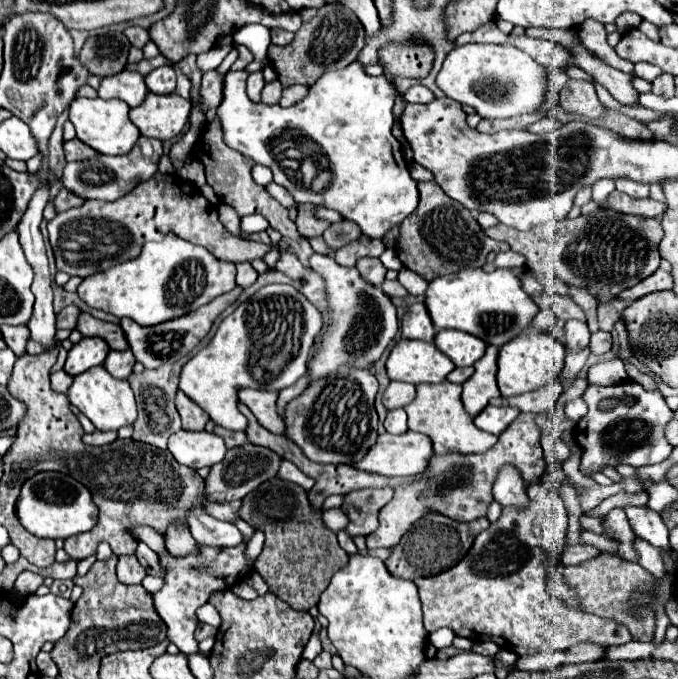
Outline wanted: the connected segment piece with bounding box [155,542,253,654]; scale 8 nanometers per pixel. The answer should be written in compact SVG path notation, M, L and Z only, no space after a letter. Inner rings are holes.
M245 542L235 548L201 546L199 554L191 554L185 558L161 556L161 562L167 568L167 576L165 576L165 586L159 592L155 592L155 608L167 624L169 642L173 642L183 654L197 652L197 640L193 638L193 632L199 620L195 616L195 610L207 602L211 592L233 588L237 582L243 580L245 574L253 570L253 562L249 562L243 556L243 550L245 550ZM221 576L225 576L227 582L219 582Z

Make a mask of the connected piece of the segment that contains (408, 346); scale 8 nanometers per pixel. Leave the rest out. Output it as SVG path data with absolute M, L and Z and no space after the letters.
M401 338L387 358L389 378L409 384L443 382L453 368L455 364L451 358L447 358L447 354L443 354L433 342L425 340Z

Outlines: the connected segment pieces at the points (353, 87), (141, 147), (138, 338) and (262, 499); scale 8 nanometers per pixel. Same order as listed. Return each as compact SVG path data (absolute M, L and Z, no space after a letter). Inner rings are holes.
M359 60L340 70L327 71L309 87L309 92L301 104L291 108L282 108L278 104L269 106L263 102L249 100L245 92L245 70L227 72L223 102L217 108L217 116L223 130L223 140L233 150L251 158L257 164L267 166L273 172L273 180L281 184L295 198L297 204L319 204L333 208L343 214L343 218L353 220L361 226L363 234L381 238L393 224L403 222L419 204L419 188L411 178L405 160L395 160L395 152L401 152L401 144L391 134L393 126L393 104L397 98L397 86L387 76L369 76L365 64ZM311 154L307 164L301 164L301 170L307 166L307 176L293 176L285 170L287 158L299 160Z
M141 136L137 140L137 144L133 146L133 150L125 156L97 156L93 160L85 160L85 162L69 162L63 170L61 182L67 190L75 192L77 196L89 200L89 198L97 198L97 200L117 200L123 194L127 194L129 190L133 190L139 182L149 180L155 172L157 172L157 162L159 156L163 154L161 142L155 138L147 138Z
M235 286L231 292L215 298L213 302L201 306L199 310L185 314L183 318L171 318L171 322L161 322L159 326L139 326L137 322L131 322L131 318L121 318L121 328L127 336L129 348L135 354L137 362L141 362L145 368L159 368L163 364L173 364L177 362L181 356L187 356L189 352L193 352L193 348L197 348L197 344L209 334L215 318L229 306L233 304L239 294L243 292L241 286Z
M273 478L243 498L239 514L245 522L265 532L263 552L255 560L255 570L269 584L269 590L295 610L317 606L333 574L349 562L349 554L339 546L337 534L321 520L323 514L311 510L307 492L297 484Z

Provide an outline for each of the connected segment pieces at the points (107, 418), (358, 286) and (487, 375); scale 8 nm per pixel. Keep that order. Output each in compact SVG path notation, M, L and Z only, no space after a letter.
M103 366L91 368L79 376L75 376L75 382L69 388L69 400L73 406L77 406L93 424L97 430L119 430L123 426L131 426L137 418L137 404L133 390L127 380L113 378Z
M313 254L309 264L325 282L325 298L329 306L325 312L327 324L319 332L319 344L307 364L309 384L319 378L327 378L327 374L335 374L335 370L347 362L353 368L371 368L399 330L395 304L381 290L381 286L371 286L367 280L363 280L357 268L339 266L325 254Z
M489 346L487 354L475 362L475 374L463 384L463 406L471 418L475 418L493 396L499 396L495 382L497 352L495 346Z

